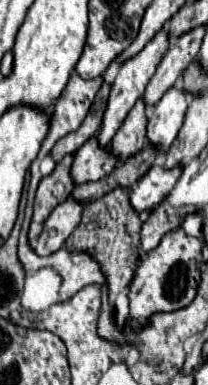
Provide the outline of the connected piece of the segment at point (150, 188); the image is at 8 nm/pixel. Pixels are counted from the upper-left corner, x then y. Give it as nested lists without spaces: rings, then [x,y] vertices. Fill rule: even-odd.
[[[154,164],[132,188],[130,202],[138,212],[156,208],[176,186],[182,174],[182,166],[174,166],[172,170],[164,170],[164,166]]]

